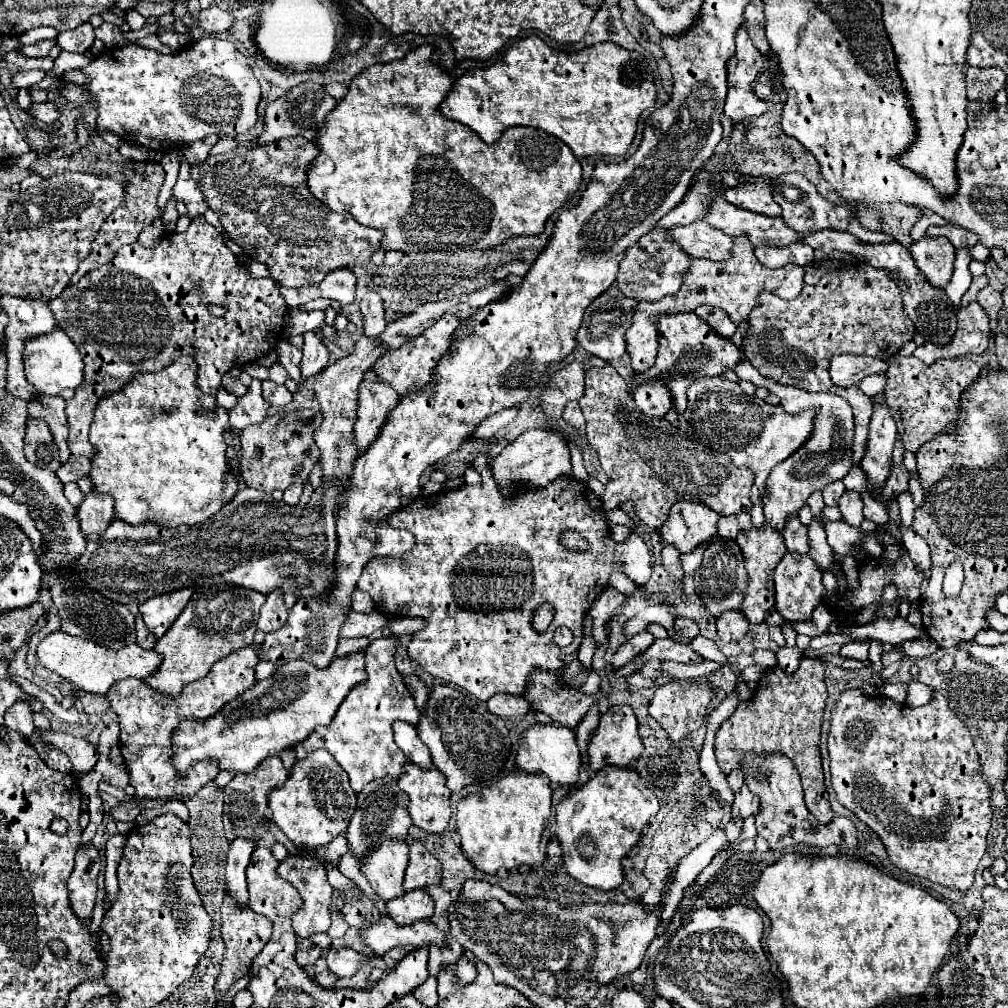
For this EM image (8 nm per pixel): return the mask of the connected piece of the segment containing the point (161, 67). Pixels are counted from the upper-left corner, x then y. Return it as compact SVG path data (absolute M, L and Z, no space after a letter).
M204 36L186 48L182 48L174 56L164 56L152 48L140 48L136 44L128 44L124 48L108 48L104 54L96 56L94 62L82 68L92 76L88 86L76 86L72 82L62 82L62 98L80 106L86 94L96 94L98 100L98 122L100 126L110 128L114 134L124 138L126 142L136 140L136 144L152 150L174 148L180 144L202 140L208 134L216 136L238 136L248 132L256 124L256 108L262 100L261 85L252 74L246 58L236 50L236 46L222 38Z

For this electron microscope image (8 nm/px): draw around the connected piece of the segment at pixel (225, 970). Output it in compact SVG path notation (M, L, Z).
M224 900L222 904L222 938L226 942L226 954L222 962L222 974L216 980L216 994L228 992L228 988L242 978L248 972L248 966L252 964L252 958L264 948L264 942L268 942L268 934L272 932L272 922L268 918L262 918L260 914L252 914L252 910L232 910L232 902Z

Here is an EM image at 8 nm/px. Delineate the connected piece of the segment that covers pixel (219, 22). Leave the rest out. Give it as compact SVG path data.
M210 6L208 10L202 10L198 14L198 26L208 34L226 32L232 26L232 16L222 12L218 6Z

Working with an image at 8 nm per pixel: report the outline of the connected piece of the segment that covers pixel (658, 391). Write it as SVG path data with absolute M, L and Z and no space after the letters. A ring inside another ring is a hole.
M644 382L634 388L634 402L640 408L646 408L648 416L664 418L672 410L672 394L664 382Z

